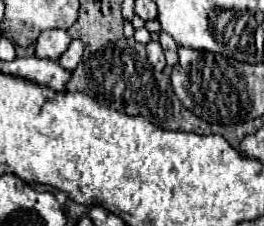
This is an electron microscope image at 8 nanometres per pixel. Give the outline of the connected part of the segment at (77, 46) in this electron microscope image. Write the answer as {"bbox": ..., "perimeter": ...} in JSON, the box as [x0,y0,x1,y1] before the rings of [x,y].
{"bbox":[58,40,84,70],"perimeter":[[[72,40],[70,50],[66,50],[66,54],[62,54],[62,58],[58,60],[60,66],[66,70],[74,70],[82,60],[82,52],[84,52],[84,44],[80,40]]]}

